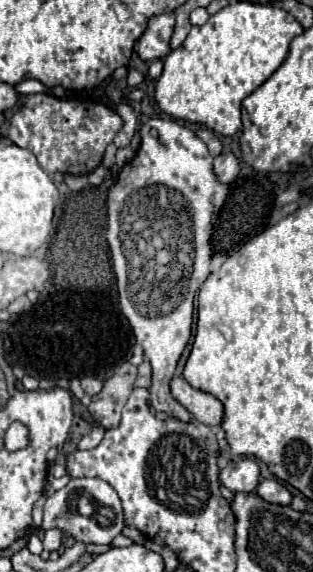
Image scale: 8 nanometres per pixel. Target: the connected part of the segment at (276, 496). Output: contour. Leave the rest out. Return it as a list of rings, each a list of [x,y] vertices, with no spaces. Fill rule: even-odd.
[[[266,479],[266,481],[262,481],[262,483],[256,487],[254,493],[256,493],[258,497],[262,497],[264,501],[276,503],[276,505],[290,505],[290,501],[292,501],[290,491],[288,491],[280,481],[276,481],[276,479]]]

